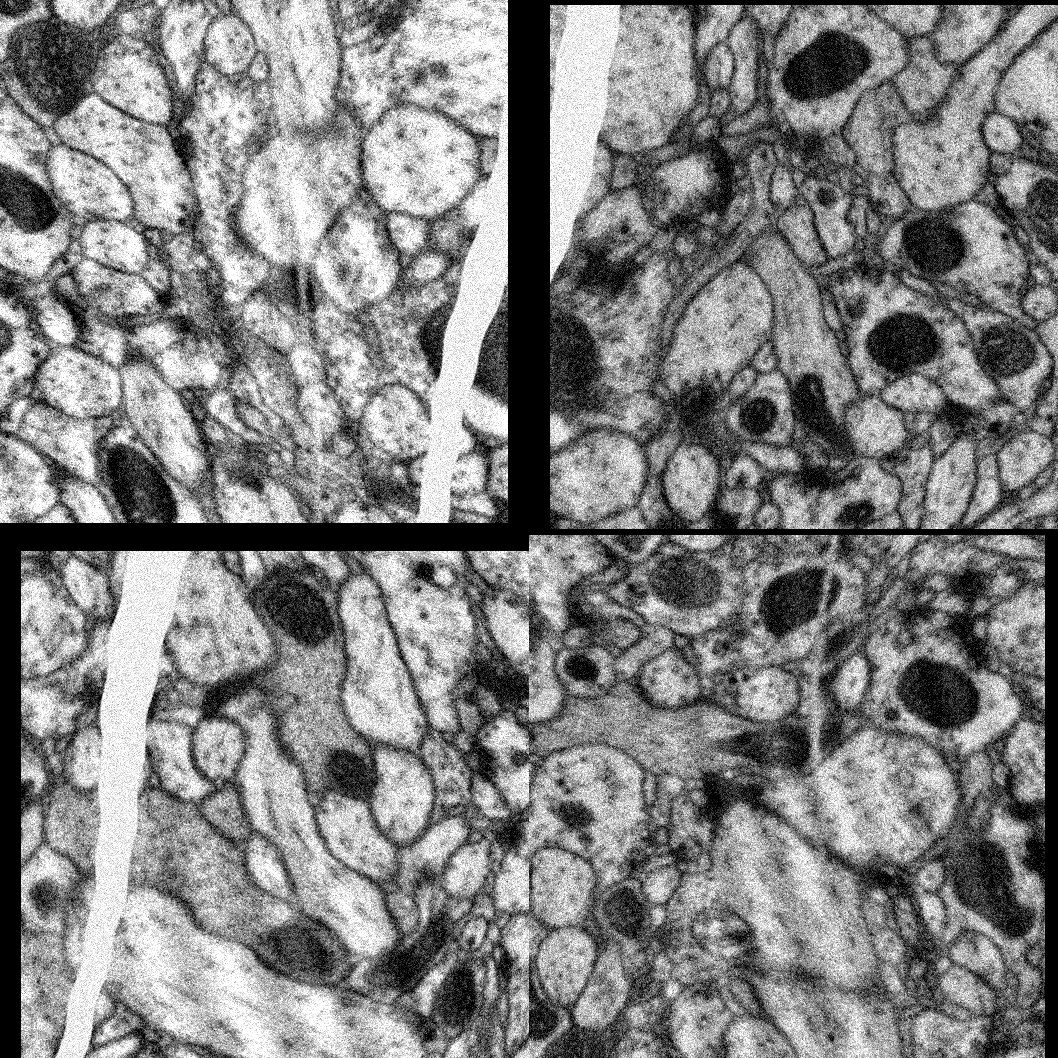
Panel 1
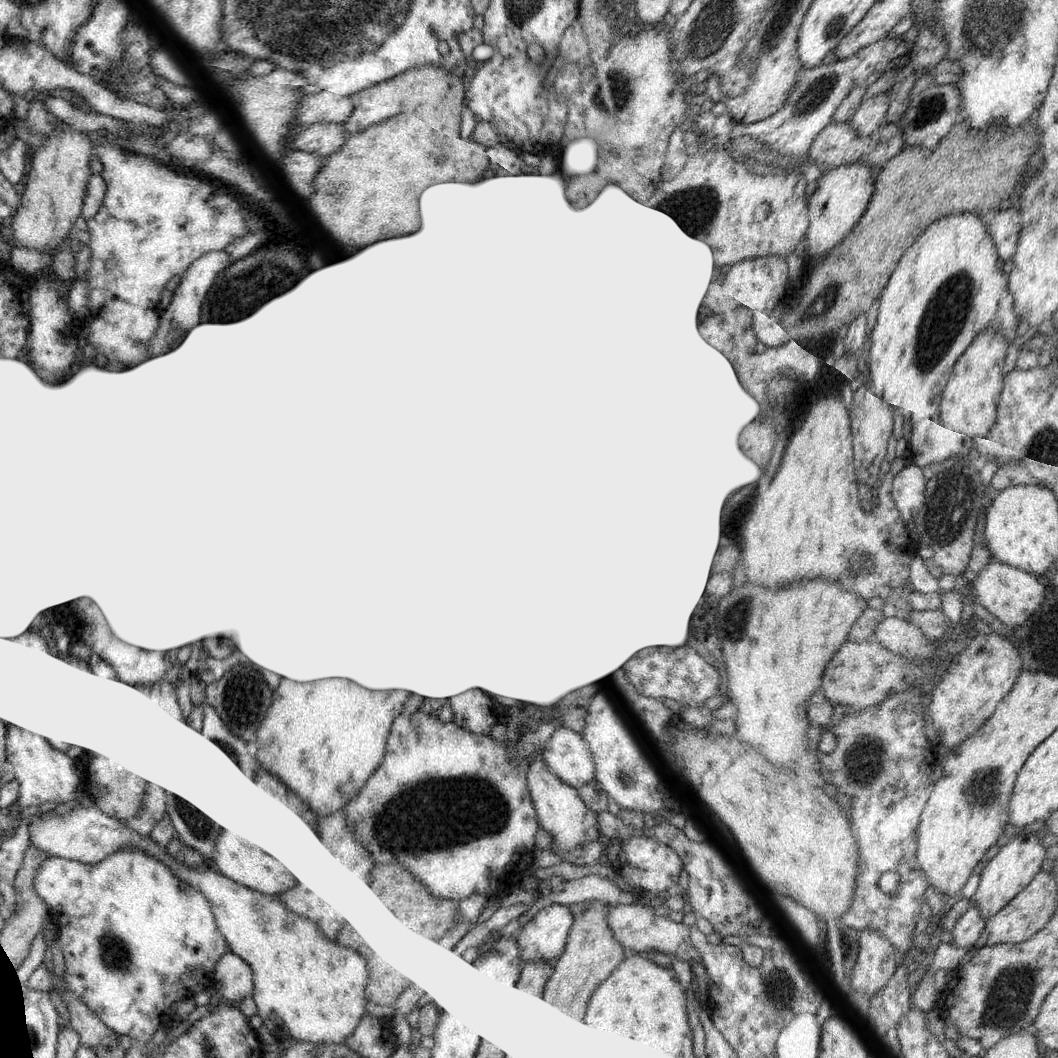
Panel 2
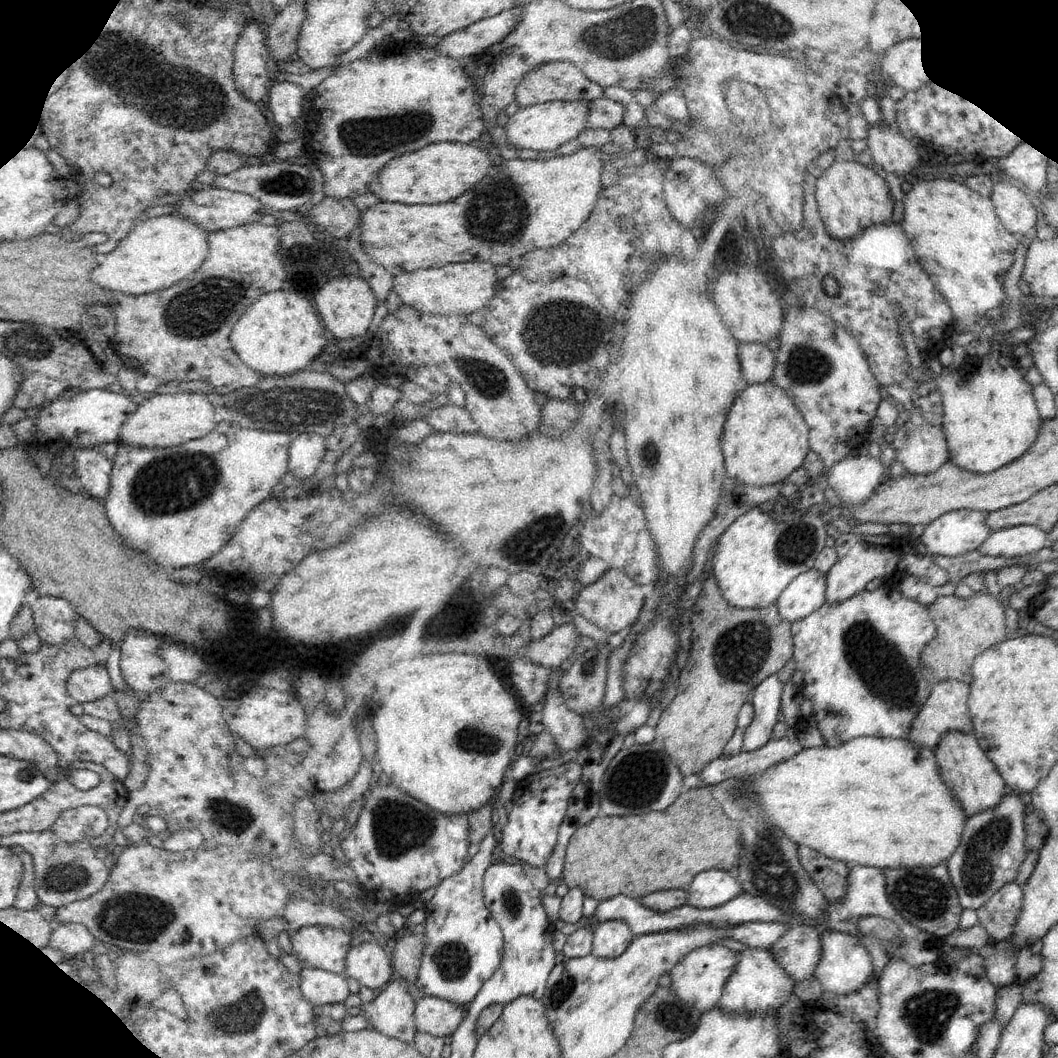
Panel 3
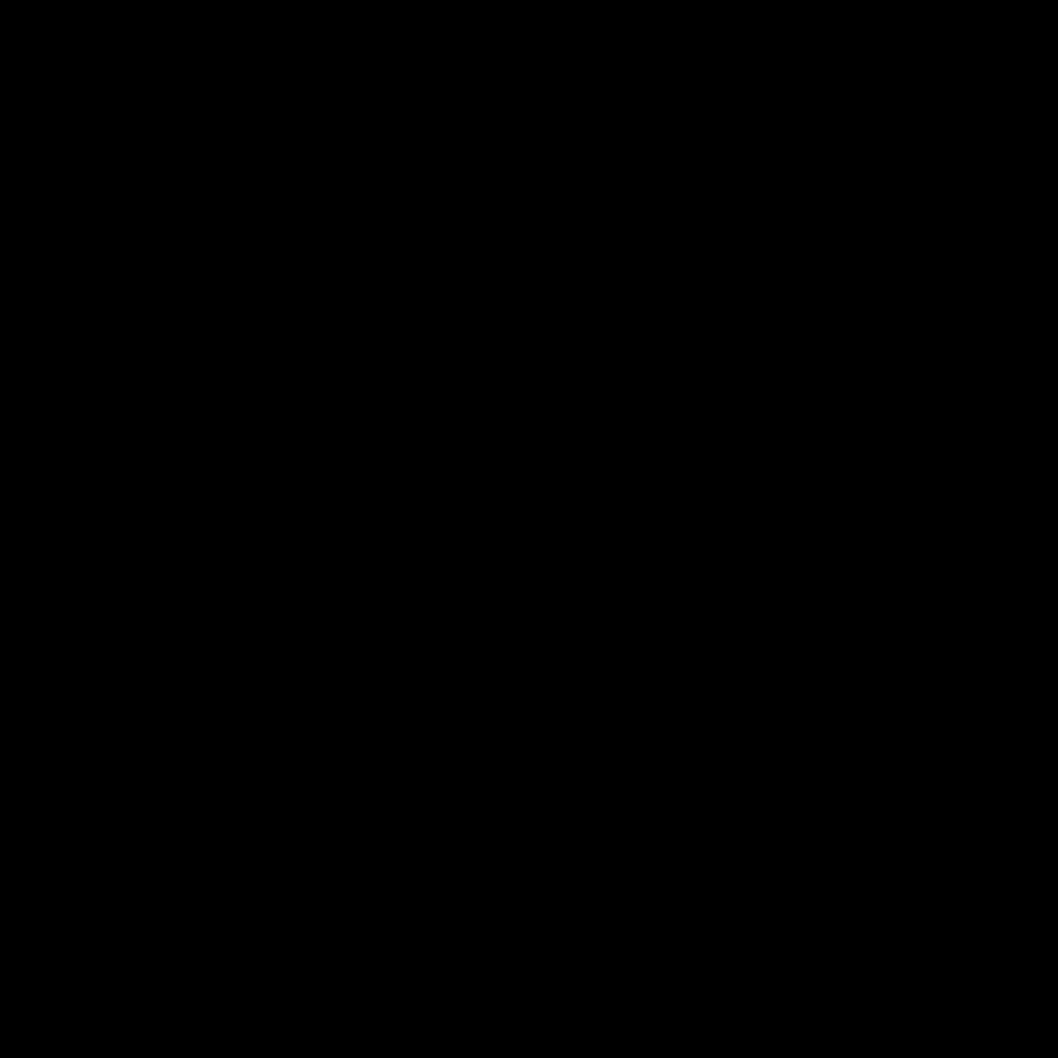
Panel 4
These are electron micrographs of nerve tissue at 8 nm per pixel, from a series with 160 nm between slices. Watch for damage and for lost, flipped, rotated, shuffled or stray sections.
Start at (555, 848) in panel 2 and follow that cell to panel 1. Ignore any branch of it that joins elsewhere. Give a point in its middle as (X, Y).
(743, 42)

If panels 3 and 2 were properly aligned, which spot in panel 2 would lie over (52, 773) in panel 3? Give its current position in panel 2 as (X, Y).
(815, 48)

